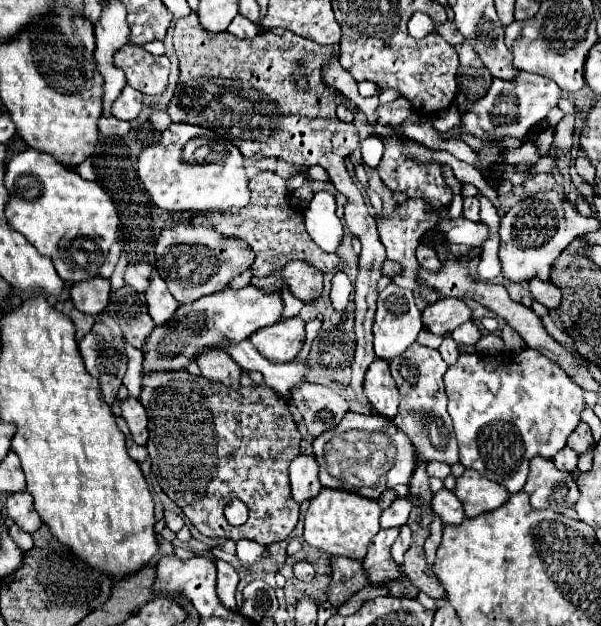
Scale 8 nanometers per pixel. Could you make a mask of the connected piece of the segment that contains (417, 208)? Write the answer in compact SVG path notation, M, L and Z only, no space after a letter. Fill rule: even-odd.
M422 197L418 199L408 199L406 203L398 205L398 209L394 211L392 219L380 219L380 227L378 227L378 233L380 233L380 241L382 245L386 247L386 253L388 253L388 261L396 261L402 271L398 273L398 277L394 277L392 281L404 289L410 289L410 291L418 291L420 297L424 297L424 301L428 301L428 305L440 301L440 291L436 289L428 289L424 283L420 283L420 275L418 275L418 269L420 269L420 263L416 259L416 247L420 243L420 237L430 229L430 227L436 227L436 223L444 217L448 217L448 209L440 209L440 213L428 213L428 203L422 201Z

